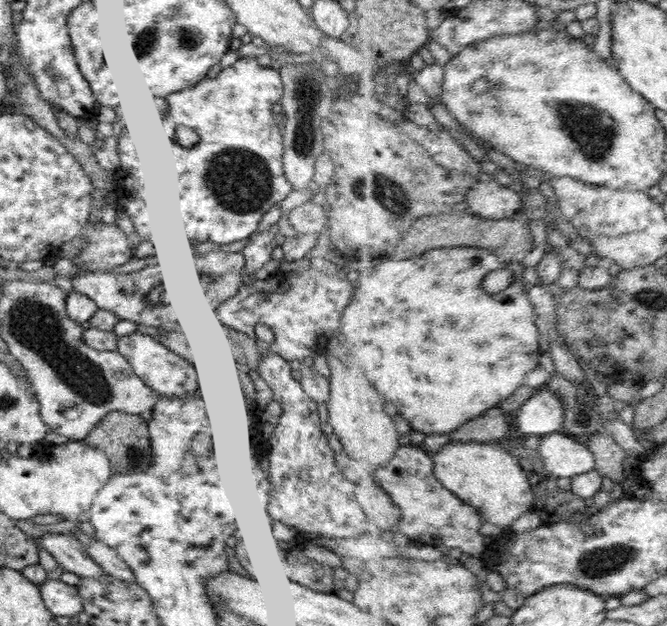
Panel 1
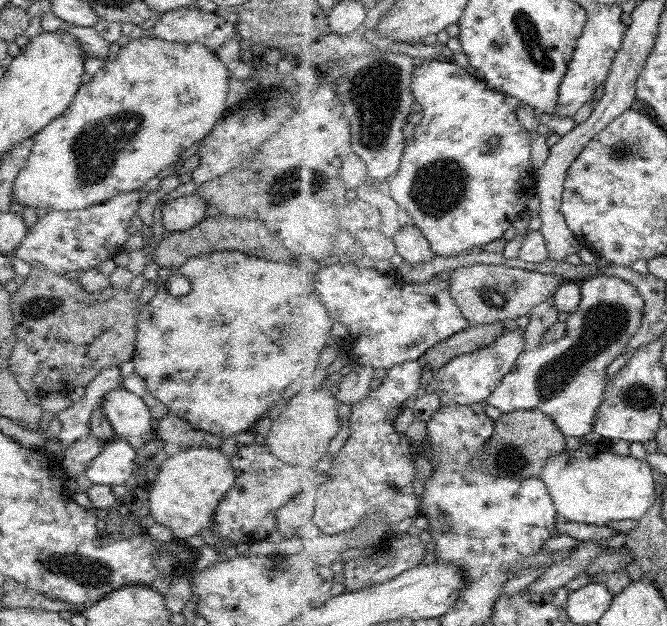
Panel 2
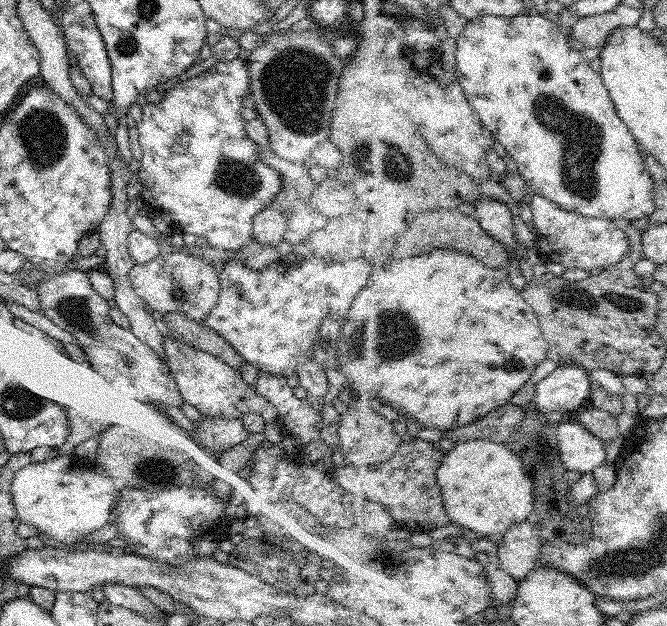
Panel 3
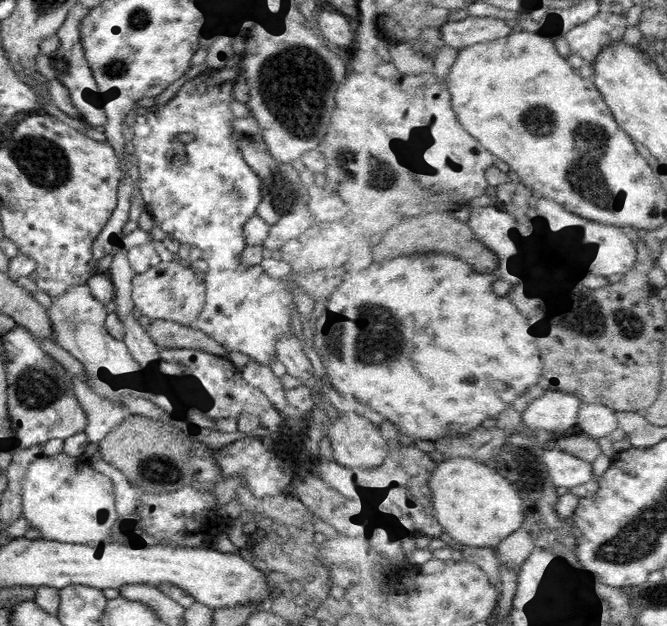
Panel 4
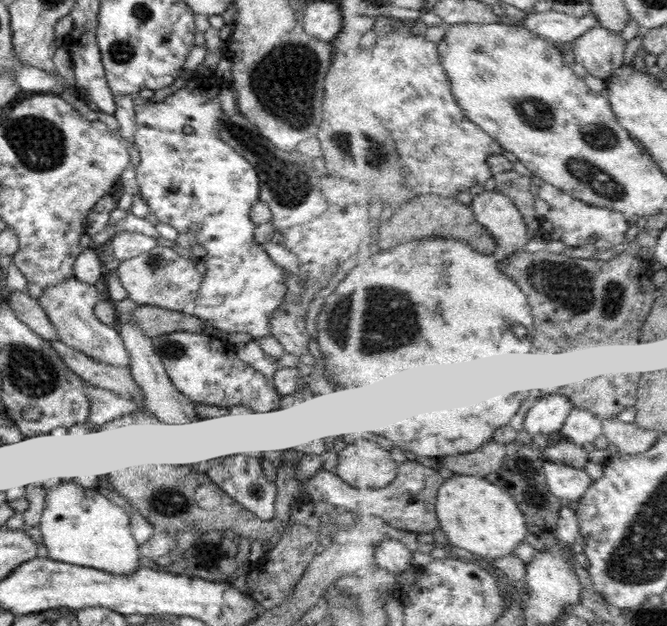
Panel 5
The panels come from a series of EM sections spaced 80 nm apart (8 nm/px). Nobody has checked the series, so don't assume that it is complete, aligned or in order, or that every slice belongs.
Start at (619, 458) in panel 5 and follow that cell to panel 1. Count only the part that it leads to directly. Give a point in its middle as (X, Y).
(641, 536)

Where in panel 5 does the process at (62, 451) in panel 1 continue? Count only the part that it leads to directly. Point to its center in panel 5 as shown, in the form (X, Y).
(81, 527)

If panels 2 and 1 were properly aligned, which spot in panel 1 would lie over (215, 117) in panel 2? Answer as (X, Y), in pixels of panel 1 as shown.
(456, 117)

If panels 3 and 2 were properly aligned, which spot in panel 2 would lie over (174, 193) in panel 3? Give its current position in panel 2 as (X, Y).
(496, 202)

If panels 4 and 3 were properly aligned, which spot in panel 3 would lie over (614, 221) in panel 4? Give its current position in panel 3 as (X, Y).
(603, 218)

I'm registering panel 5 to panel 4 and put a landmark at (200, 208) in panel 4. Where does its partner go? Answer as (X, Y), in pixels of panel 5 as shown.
(199, 198)

